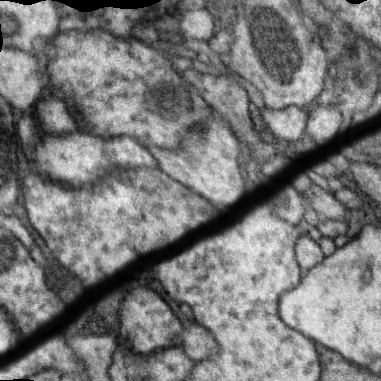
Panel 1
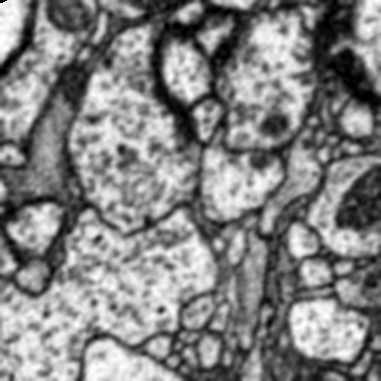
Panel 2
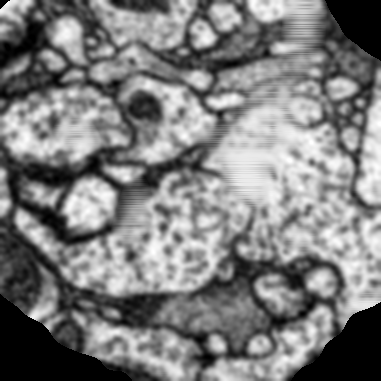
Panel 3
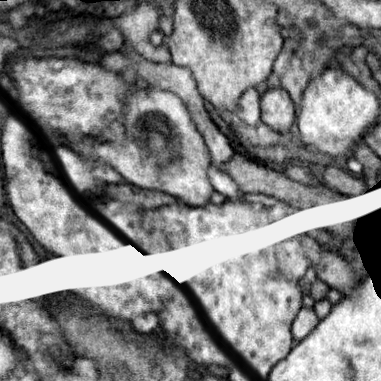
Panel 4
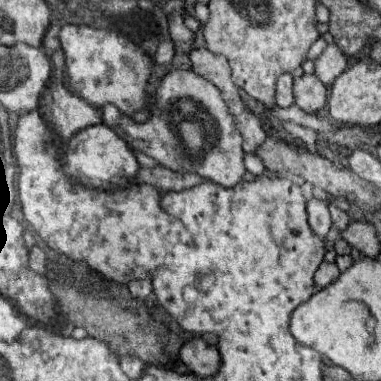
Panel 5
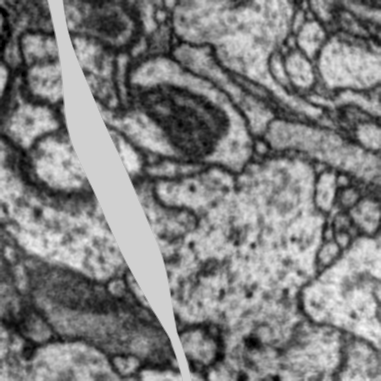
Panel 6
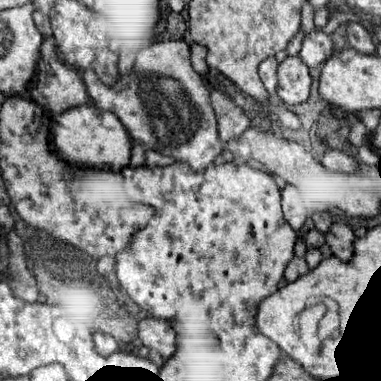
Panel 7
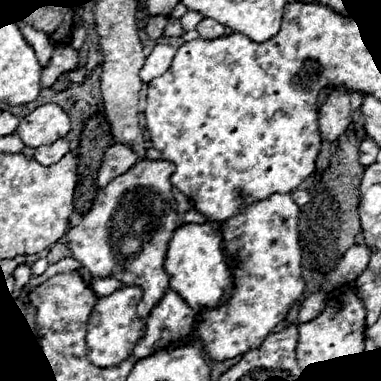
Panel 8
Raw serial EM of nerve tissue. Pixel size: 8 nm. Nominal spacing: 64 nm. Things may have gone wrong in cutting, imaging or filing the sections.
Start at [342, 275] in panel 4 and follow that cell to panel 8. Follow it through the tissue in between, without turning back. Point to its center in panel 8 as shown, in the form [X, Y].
[162, 0]

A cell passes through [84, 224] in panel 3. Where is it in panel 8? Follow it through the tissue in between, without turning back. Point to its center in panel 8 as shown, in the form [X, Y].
[198, 270]

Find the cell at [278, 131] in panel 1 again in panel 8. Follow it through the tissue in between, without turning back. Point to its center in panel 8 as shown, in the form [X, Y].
[48, 155]

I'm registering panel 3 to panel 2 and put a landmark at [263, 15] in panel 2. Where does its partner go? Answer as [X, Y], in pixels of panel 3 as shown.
[1, 154]

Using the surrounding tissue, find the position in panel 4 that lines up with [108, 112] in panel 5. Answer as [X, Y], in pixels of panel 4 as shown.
[71, 135]

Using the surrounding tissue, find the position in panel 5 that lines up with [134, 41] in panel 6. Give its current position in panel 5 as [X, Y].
[162, 46]

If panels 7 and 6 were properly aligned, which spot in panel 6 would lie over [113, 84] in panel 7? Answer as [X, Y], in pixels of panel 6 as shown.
[115, 103]

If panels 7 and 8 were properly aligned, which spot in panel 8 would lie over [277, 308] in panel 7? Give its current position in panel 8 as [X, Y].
[252, 25]

